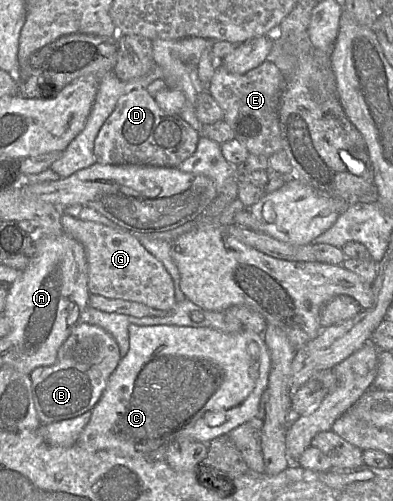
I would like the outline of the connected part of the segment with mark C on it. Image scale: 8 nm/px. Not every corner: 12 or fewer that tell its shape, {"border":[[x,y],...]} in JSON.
{"border":[[133,324],[75,444],[163,460],[257,416],[261,334]]}

